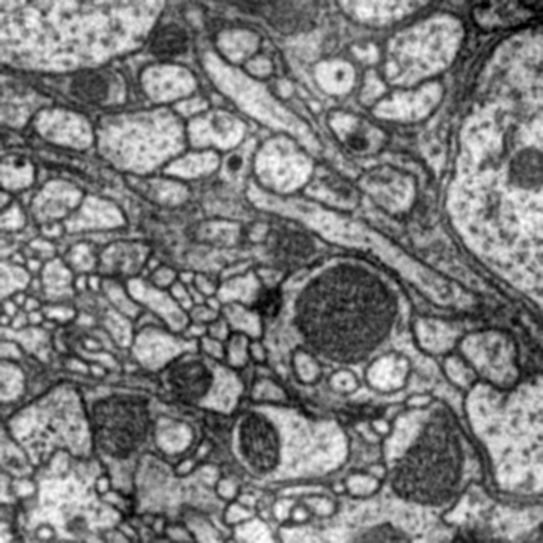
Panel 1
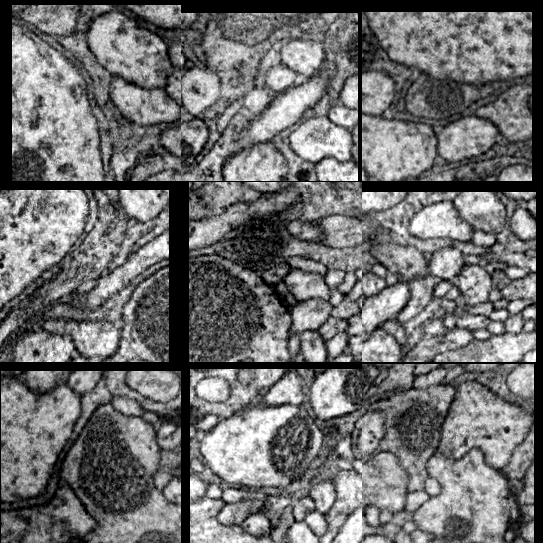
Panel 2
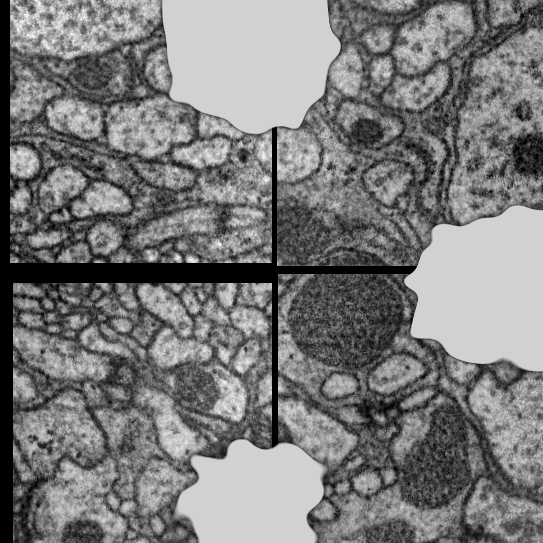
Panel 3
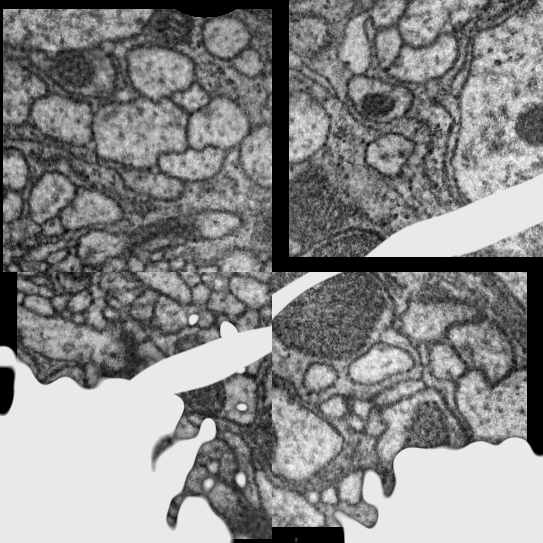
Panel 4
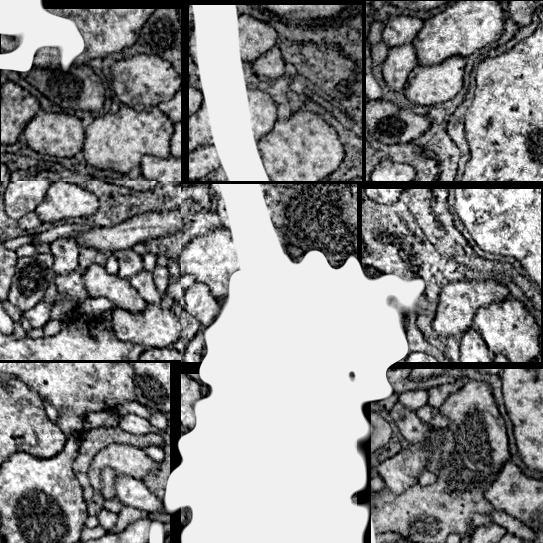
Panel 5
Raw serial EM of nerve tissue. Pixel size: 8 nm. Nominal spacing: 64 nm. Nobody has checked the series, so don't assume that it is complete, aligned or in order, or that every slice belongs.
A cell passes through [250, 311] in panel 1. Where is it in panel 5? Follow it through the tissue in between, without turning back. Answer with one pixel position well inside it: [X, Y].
[200, 302]

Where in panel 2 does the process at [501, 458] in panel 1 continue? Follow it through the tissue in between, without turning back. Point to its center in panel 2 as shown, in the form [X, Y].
[8, 453]

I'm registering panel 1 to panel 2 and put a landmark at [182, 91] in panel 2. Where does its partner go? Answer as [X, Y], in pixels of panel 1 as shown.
[355, 78]

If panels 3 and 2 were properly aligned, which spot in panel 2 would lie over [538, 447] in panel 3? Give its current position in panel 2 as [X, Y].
[10, 453]

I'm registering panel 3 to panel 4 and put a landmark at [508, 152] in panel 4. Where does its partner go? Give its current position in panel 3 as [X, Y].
[502, 178]

